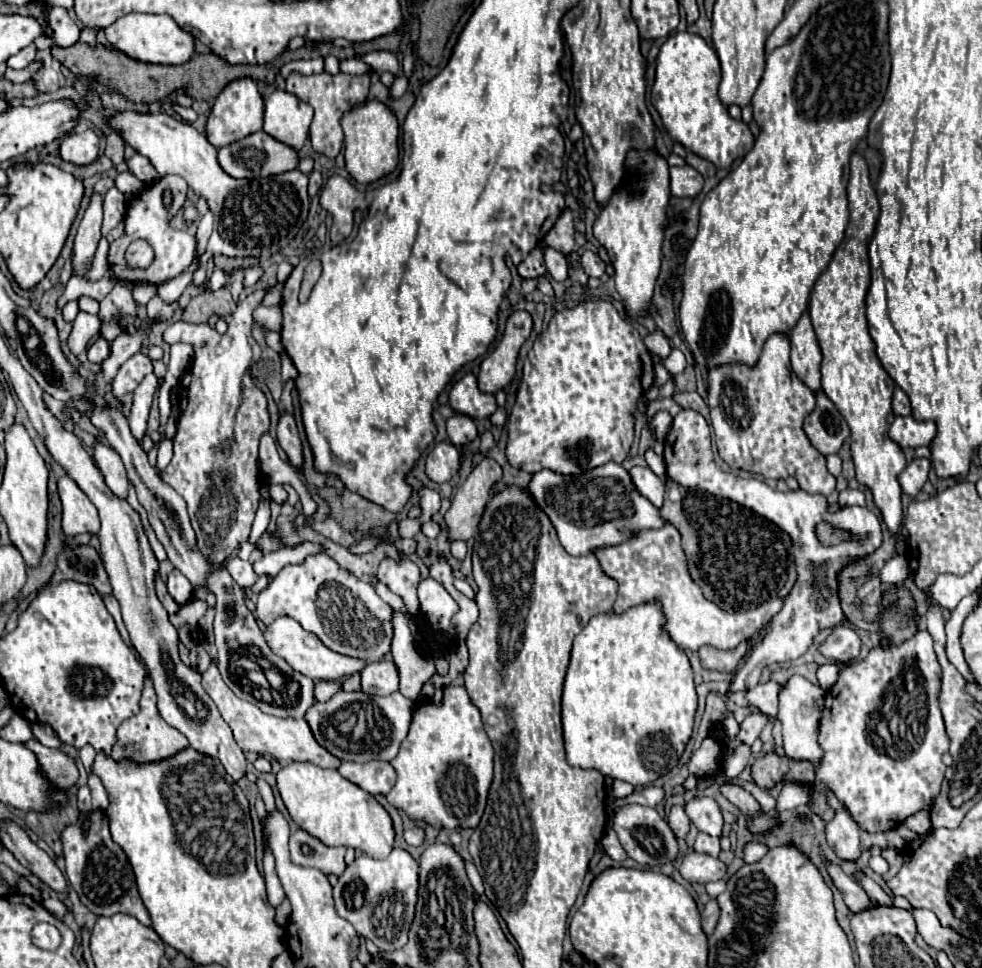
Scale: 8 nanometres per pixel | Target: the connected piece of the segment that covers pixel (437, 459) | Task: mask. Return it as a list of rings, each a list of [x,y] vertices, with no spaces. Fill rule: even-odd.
[[[439,442],[425,458],[425,474],[437,484],[449,482],[457,474],[459,462],[461,456],[457,448],[449,442]]]

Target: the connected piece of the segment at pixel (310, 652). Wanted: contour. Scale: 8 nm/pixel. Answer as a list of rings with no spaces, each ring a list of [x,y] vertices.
[[[283,616],[277,618],[273,624],[267,626],[265,632],[265,640],[271,646],[273,652],[277,652],[279,656],[283,656],[297,672],[313,678],[313,680],[343,680],[353,676],[355,672],[363,670],[363,666],[367,664],[365,660],[357,660],[351,656],[341,656],[329,648],[325,648],[325,644],[321,644],[321,640],[317,640],[317,636],[313,636],[311,632],[305,632],[305,628],[301,628],[301,624],[297,624],[297,620]]]

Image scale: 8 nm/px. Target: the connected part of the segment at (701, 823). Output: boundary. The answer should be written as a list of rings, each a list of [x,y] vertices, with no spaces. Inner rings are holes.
[[[693,798],[689,804],[685,804],[685,812],[691,818],[691,822],[699,828],[699,832],[705,832],[709,836],[721,836],[723,818],[713,798]]]

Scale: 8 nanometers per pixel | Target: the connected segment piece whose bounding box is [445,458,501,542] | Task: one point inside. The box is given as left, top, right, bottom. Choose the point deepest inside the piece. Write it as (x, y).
(462, 519)

